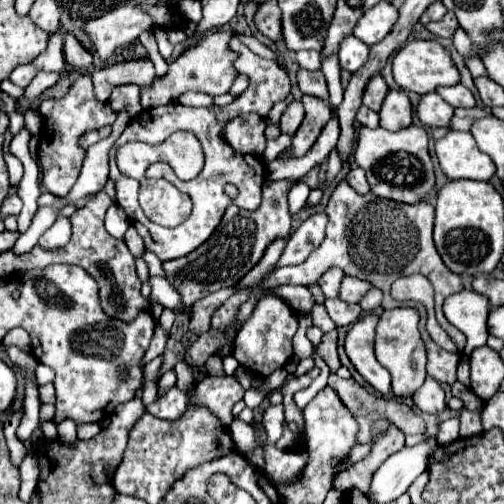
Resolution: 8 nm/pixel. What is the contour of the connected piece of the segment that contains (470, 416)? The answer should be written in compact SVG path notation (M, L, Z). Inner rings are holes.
M462 409L460 411L460 435L462 437L474 437L478 433L482 433L482 425L480 425L480 413L478 411L468 411Z

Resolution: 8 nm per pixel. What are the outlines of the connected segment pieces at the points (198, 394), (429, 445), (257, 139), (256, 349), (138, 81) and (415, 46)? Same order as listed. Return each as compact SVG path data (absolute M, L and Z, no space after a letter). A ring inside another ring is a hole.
M204 377L194 385L192 401L194 405L206 407L218 421L228 427L232 423L232 405L240 401L242 385L236 379L228 377Z
M426 439L414 447L404 447L402 451L390 455L372 479L370 501L388 503L398 499L410 483L428 467L430 455L438 449L436 439Z
M246 113L230 119L222 129L222 139L238 153L262 155L266 147L266 121L256 113Z
M274 295L262 297L254 309L254 315L250 315L242 331L238 333L232 355L238 359L240 365L252 369L254 373L260 373L260 377L268 377L272 371L284 367L292 359L292 337L296 335L296 331L298 331L298 313L294 313L292 307L280 297ZM262 329L266 329L266 333Z
M126 61L126 63L108 65L108 67L92 73L94 91L100 101L108 101L112 95L112 89L120 87L120 85L134 83L140 89L150 87L154 77L156 77L156 73L154 73L152 61Z
M408 41L394 57L392 63L394 79L404 91L414 91L418 95L426 95L436 91L440 85L458 85L460 71L456 69L448 51L436 41Z

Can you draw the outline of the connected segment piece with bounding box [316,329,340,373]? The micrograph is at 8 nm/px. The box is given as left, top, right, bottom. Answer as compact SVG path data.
M334 329L334 331L324 334L322 343L316 347L316 351L328 363L328 367L330 367L332 373L336 373L338 367L340 367L340 359L338 359L338 353L336 353L336 341L338 341L338 331Z

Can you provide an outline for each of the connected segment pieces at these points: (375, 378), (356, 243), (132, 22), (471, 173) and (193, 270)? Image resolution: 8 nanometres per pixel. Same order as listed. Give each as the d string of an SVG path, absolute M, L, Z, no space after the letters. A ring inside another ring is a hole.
M376 313L362 315L346 335L346 353L356 371L382 395L390 395L390 373L376 361L374 335L376 335Z
M342 179L336 185L336 189L326 205L326 215L328 215L328 227L326 227L324 243L318 249L314 249L312 255L304 263L276 269L266 279L262 279L262 283L258 287L272 289L272 287L284 285L284 283L312 285L312 283L318 283L322 273L334 265L344 269L346 275L354 275L352 267L362 267L362 277L360 275L354 275L354 277L366 279L366 281L374 283L374 287L382 289L382 293L384 293L382 307L394 309L394 307L406 305L406 303L392 299L392 295L390 295L390 285L394 283L394 279L400 275L422 273L430 279L430 283L434 285L434 291L436 291L438 323L454 339L454 343L458 345L458 351L464 349L464 343L466 343L464 333L458 331L454 325L450 325L442 313L444 299L452 293L460 293L464 289L464 285L462 285L462 279L458 275L454 275L438 259L438 251L432 241L432 227L434 227L434 205L432 203L420 201L418 205L402 205L402 203L394 203L390 199L376 197L374 193L360 195L348 185L346 179Z
M124 5L122 9L112 9L98 19L90 19L82 25L82 31L88 35L92 49L102 63L114 53L122 43L136 39L142 31L150 29L150 17L138 7Z
M450 131L444 139L436 141L436 155L442 171L450 179L490 181L496 173L492 159L478 149L470 133Z
M266 181L262 189L262 203L256 211L246 211L236 205L230 205L218 225L218 229L192 253L180 259L172 259L164 263L164 271L168 273L168 281L182 295L182 303L190 309L194 301L206 297L212 291L222 287L236 285L264 255L266 247L276 239L286 239L290 233L290 213L286 191L290 181Z

